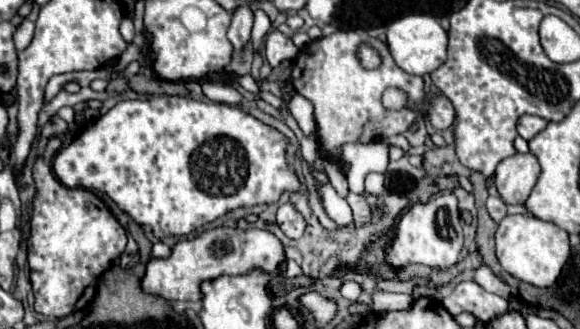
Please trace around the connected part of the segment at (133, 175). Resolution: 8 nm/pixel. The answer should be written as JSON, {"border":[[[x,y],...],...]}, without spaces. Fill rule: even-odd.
{"border":[[[153,95],[145,101],[119,101],[61,149],[53,171],[67,187],[85,187],[109,195],[135,223],[147,225],[157,239],[189,235],[221,215],[263,203],[277,203],[283,193],[297,193],[301,183],[287,161],[289,139],[237,105],[195,101],[191,97]]]}

